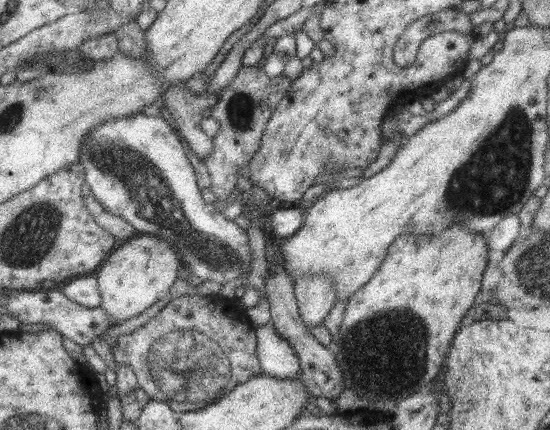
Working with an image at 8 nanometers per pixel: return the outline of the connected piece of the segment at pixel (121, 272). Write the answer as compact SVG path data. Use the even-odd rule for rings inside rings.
M139 233L132 240L119 243L95 273L102 297L100 307L106 310L115 324L142 314L152 304L166 297L174 282L180 280L177 272L182 264L181 256L170 242L152 235Z

